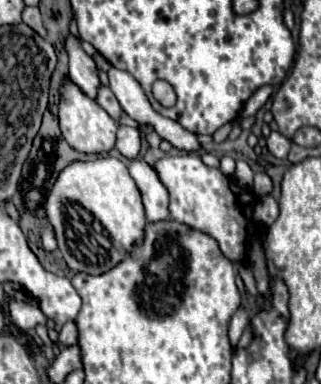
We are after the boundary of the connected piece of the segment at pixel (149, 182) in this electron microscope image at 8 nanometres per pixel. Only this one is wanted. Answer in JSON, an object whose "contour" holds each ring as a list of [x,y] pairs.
{"contour":[[[132,159],[130,175],[136,181],[136,187],[142,195],[146,221],[168,219],[170,215],[168,215],[166,187],[162,187],[158,175],[154,175],[154,169],[148,163],[144,163],[142,159]]]}

